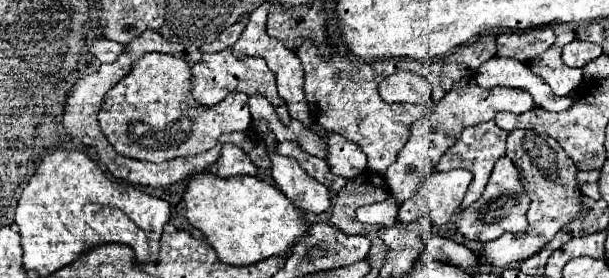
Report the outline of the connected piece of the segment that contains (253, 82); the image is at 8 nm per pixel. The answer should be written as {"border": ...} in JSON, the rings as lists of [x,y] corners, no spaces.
{"border":[[[225,49],[225,51],[219,51],[219,53],[203,55],[201,61],[199,63],[191,63],[189,69],[191,69],[191,93],[193,93],[193,97],[199,103],[215,105],[221,99],[225,99],[225,95],[231,93],[231,91],[243,91],[247,95],[261,93],[261,95],[265,95],[269,99],[269,103],[273,107],[277,107],[277,113],[279,113],[281,122],[285,125],[289,123],[291,115],[289,115],[289,109],[287,109],[287,103],[279,97],[275,75],[267,67],[265,59],[261,59],[261,57],[247,57],[247,55],[239,59],[231,49]]]}

